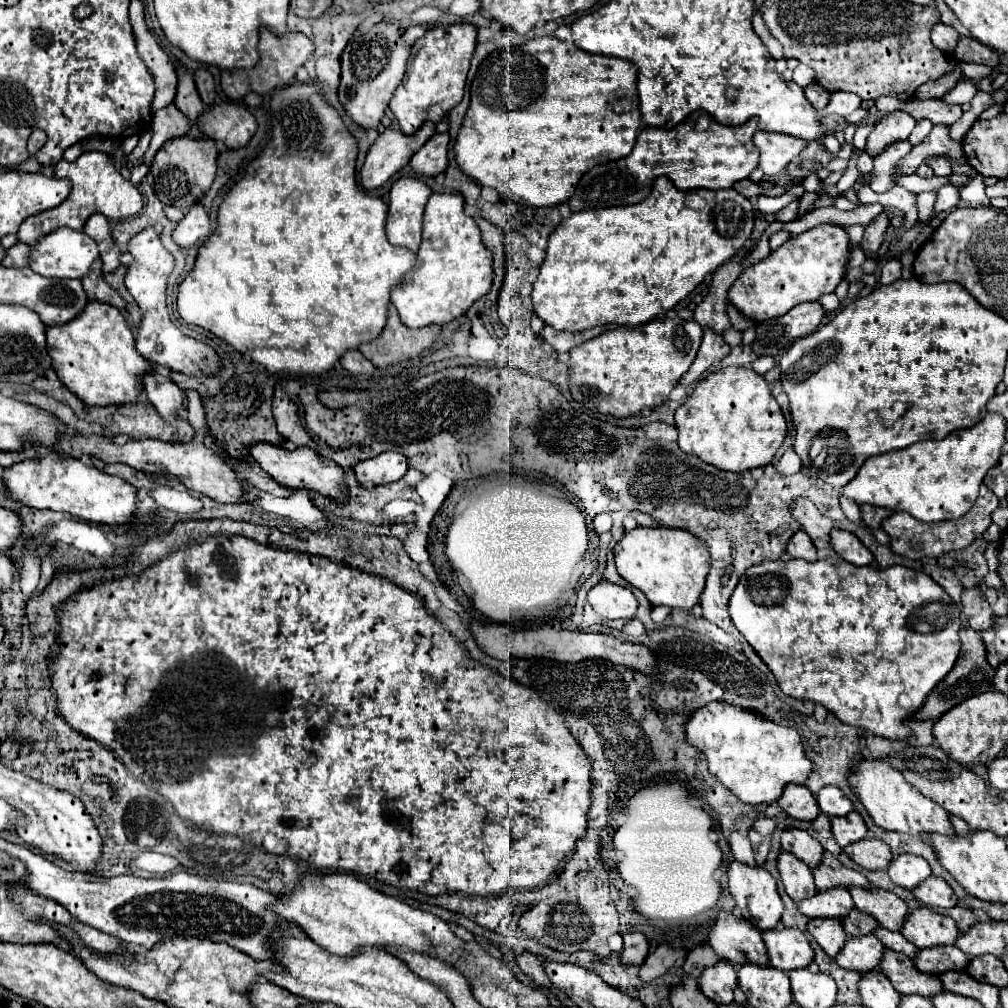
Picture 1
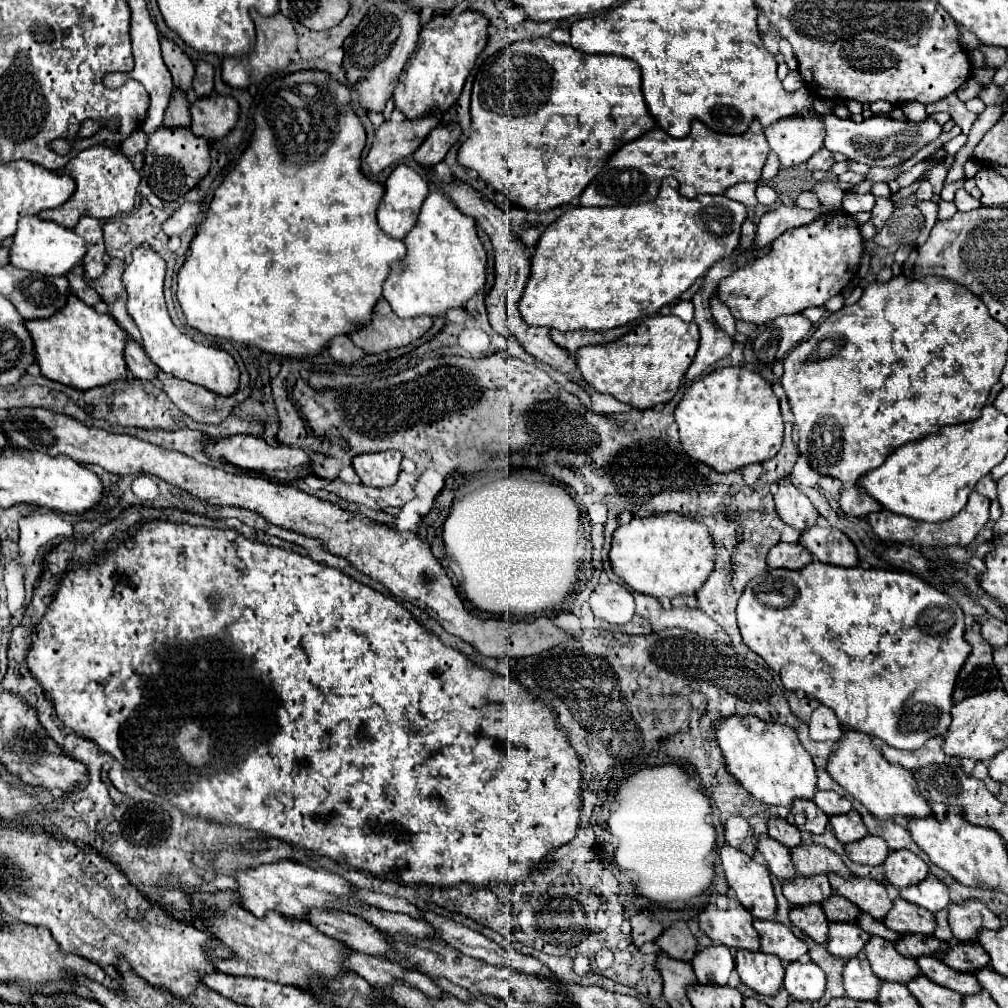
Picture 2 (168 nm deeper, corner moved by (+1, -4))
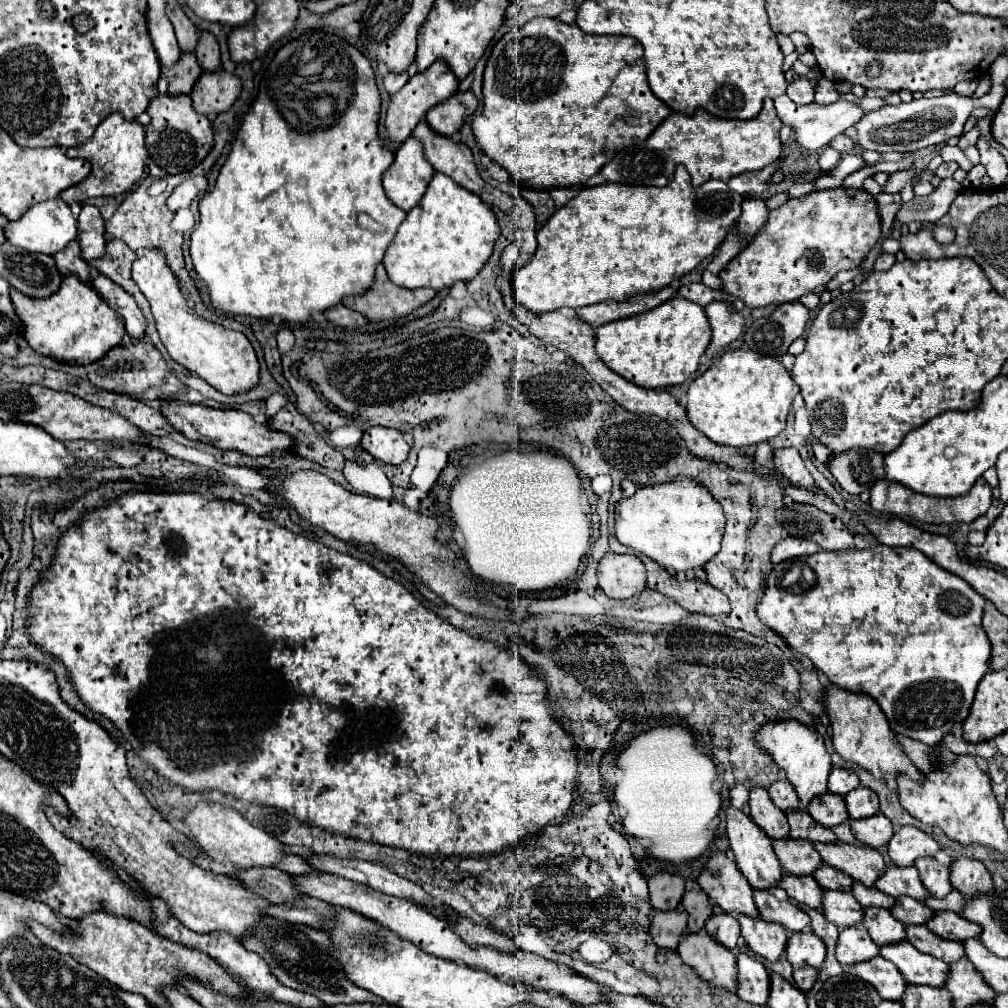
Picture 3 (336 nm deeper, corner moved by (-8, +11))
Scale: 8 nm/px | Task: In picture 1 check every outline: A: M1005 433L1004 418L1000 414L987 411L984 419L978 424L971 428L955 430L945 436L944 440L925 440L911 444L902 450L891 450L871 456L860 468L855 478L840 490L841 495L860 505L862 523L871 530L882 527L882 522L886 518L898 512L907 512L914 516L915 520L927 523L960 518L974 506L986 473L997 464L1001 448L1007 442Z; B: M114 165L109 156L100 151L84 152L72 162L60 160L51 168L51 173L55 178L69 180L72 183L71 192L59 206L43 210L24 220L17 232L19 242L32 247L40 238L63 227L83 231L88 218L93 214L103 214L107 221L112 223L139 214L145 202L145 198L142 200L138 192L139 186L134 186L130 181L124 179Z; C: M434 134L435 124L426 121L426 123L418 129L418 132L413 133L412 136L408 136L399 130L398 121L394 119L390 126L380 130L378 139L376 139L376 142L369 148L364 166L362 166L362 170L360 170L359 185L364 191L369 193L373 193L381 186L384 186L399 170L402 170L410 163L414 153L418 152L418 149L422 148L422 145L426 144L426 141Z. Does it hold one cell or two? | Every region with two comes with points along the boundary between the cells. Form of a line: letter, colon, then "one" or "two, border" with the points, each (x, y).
A: two, border (860, 506), (863, 503), (869, 503), (885, 507), (893, 512)
B: one
C: one

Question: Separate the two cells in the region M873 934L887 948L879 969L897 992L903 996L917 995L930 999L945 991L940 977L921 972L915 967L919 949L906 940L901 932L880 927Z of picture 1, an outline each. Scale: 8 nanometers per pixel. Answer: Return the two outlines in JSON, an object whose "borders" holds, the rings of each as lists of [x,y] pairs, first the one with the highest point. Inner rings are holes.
{"borders":[[[[880,927],[877,931],[874,931],[873,934],[882,941],[882,944],[884,944],[887,949],[902,953],[912,961],[916,961],[916,957],[919,955],[919,949],[914,947],[914,944],[911,944],[909,940],[906,940],[901,932],[891,932],[886,928]]],[[[887,949],[879,969],[903,996],[917,995],[930,999],[945,991],[940,977],[921,972],[914,961],[899,952]]]]}

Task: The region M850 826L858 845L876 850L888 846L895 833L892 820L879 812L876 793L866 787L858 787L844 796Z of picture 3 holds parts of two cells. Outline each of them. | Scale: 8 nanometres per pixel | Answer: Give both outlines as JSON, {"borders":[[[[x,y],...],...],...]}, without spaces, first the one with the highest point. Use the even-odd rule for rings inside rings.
{"borders":[[[[858,787],[844,796],[849,820],[866,819],[879,812],[879,800],[876,793],[866,787]]],[[[881,812],[866,819],[850,820],[850,826],[858,845],[868,846],[876,850],[888,846],[895,833],[892,820]]]]}

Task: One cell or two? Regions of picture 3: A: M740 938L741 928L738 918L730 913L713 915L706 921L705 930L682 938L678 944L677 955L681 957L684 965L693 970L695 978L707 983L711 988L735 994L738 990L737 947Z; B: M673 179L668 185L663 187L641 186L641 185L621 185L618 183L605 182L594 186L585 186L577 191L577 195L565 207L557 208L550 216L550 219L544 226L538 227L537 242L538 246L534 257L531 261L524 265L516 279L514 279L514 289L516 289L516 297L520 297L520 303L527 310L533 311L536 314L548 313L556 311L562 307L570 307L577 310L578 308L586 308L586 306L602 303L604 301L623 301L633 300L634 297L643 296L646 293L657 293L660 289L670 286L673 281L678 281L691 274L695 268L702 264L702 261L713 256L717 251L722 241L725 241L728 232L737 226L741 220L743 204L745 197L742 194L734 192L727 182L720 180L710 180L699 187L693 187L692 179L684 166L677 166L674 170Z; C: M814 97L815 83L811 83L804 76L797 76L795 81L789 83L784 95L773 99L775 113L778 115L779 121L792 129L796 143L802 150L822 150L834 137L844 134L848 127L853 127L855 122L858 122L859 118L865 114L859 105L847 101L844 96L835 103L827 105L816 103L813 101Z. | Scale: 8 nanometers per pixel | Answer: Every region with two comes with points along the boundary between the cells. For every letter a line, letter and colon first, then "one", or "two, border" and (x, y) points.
A: two, border (705, 929), (708, 935), (725, 948), (736, 951)
B: one
C: two, border (785, 93), (799, 104), (812, 101)

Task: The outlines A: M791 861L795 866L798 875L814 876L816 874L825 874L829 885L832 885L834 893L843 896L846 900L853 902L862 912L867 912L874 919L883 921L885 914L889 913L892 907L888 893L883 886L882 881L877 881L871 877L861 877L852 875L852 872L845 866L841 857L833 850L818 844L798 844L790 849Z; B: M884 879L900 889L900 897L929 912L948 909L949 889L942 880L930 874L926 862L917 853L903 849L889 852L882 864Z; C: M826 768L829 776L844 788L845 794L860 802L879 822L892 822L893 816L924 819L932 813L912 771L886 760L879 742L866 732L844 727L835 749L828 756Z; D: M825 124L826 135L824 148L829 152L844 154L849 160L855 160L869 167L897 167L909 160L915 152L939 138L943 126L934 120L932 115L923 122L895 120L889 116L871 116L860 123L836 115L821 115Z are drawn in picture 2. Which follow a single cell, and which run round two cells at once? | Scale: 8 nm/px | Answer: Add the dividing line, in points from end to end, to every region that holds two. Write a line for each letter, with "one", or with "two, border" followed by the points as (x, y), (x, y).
A: two, border (826, 875), (829, 871), (846, 876), (851, 875)
B: two, border (929, 874), (916, 883), (900, 889)
C: one
D: one

